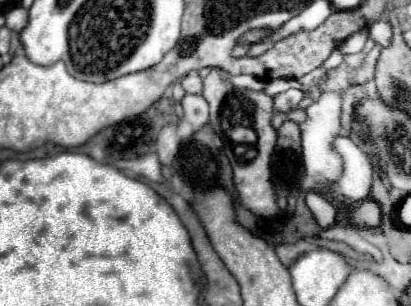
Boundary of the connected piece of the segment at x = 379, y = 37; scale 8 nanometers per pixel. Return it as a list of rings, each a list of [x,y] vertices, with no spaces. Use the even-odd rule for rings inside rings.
[[[377,21],[375,25],[369,27],[369,37],[379,43],[381,47],[387,47],[391,43],[391,25],[387,21]]]

